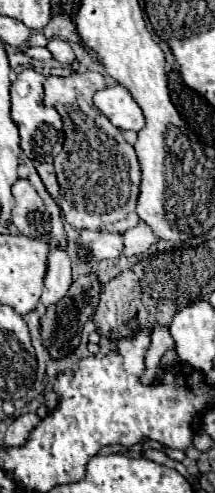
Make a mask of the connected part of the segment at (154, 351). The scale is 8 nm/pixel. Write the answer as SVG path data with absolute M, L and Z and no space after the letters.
M165 325L155 327L153 329L153 341L151 341L151 347L149 347L147 359L145 359L145 367L147 367L147 371L143 375L143 381L145 383L155 381L155 377L161 371L159 361L165 355L165 351L169 351L169 349L175 349L175 341L173 341L173 337L169 333L169 327L165 327Z

